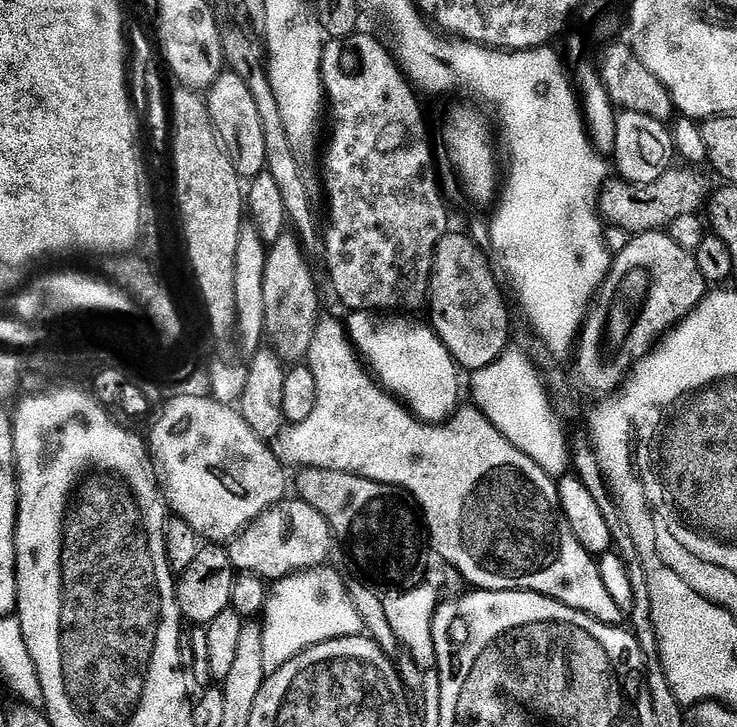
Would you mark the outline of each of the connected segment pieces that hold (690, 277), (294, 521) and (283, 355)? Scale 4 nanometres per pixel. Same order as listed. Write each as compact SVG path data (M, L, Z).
M664 230L633 235L626 248L615 253L614 263L633 268L640 272L640 276L652 276L654 291L652 300L648 300L644 308L644 336L648 336L648 340L653 340L656 345L703 303L710 288L702 270L698 270L695 255L682 250L682 246L678 246L678 242L674 242L674 238L670 238Z
M299 498L290 500L281 500L227 545L228 557L237 573L252 572L255 576L267 577L275 582L294 572L329 563L328 555L334 545L331 524L321 512L314 510L314 506Z
M285 232L269 247L263 275L264 331L267 339L272 339L271 351L288 366L299 365L307 357L320 321L320 300L304 255L299 239Z

